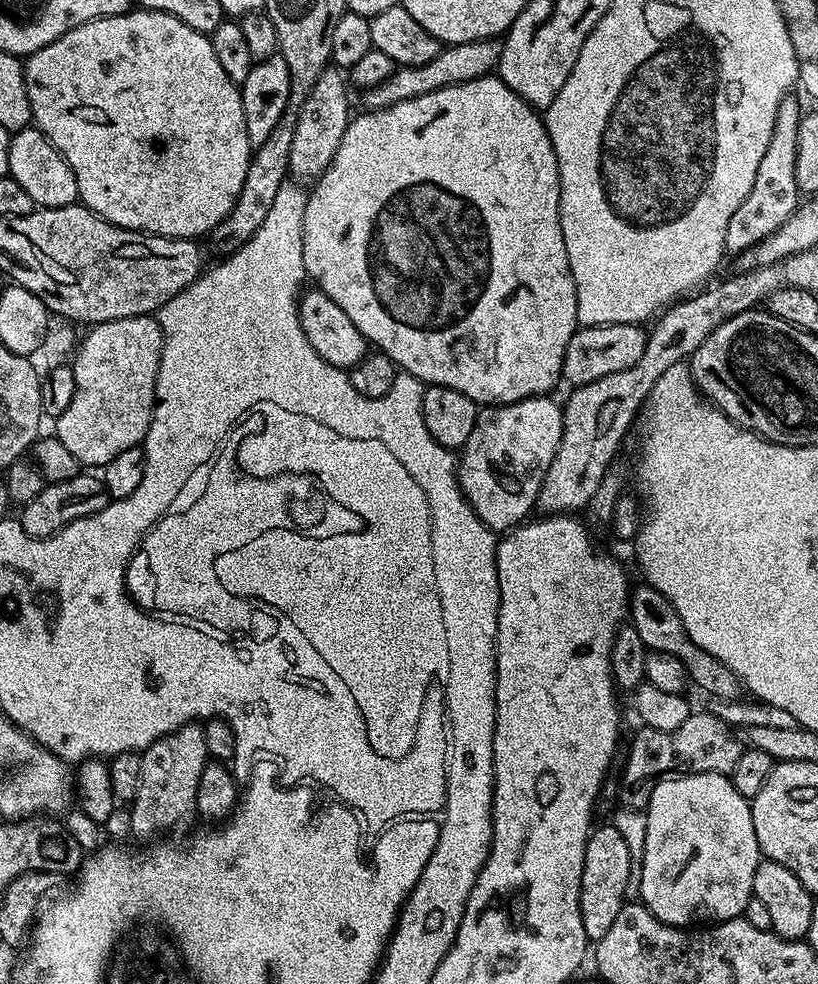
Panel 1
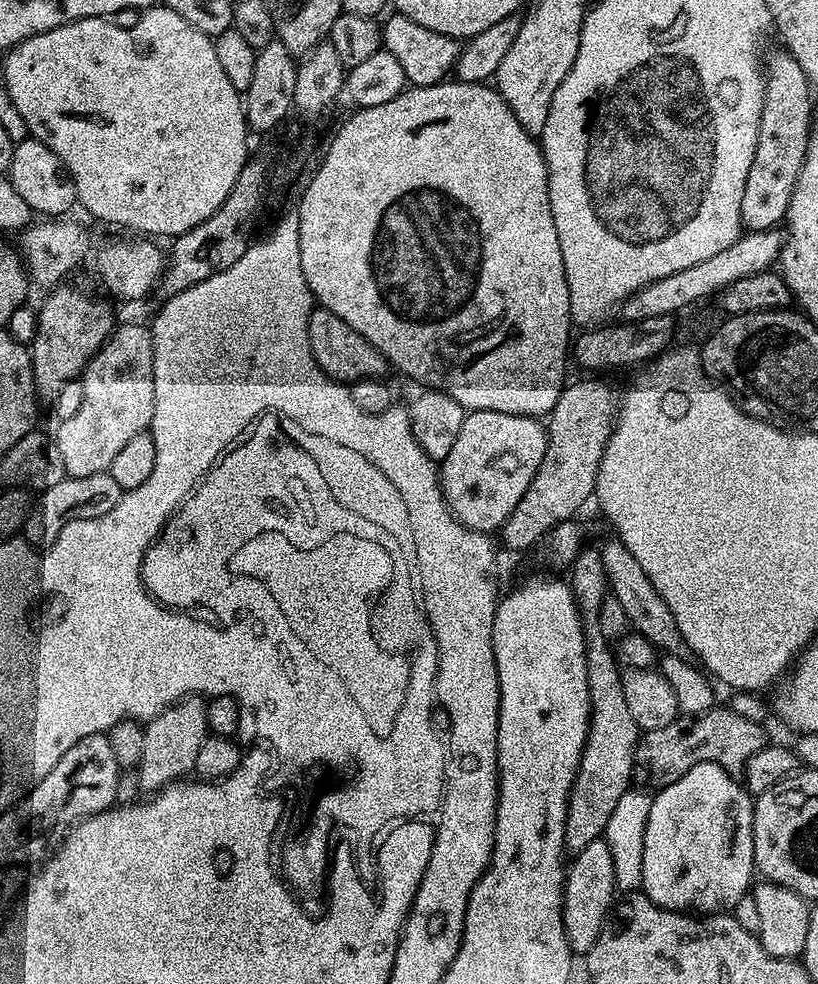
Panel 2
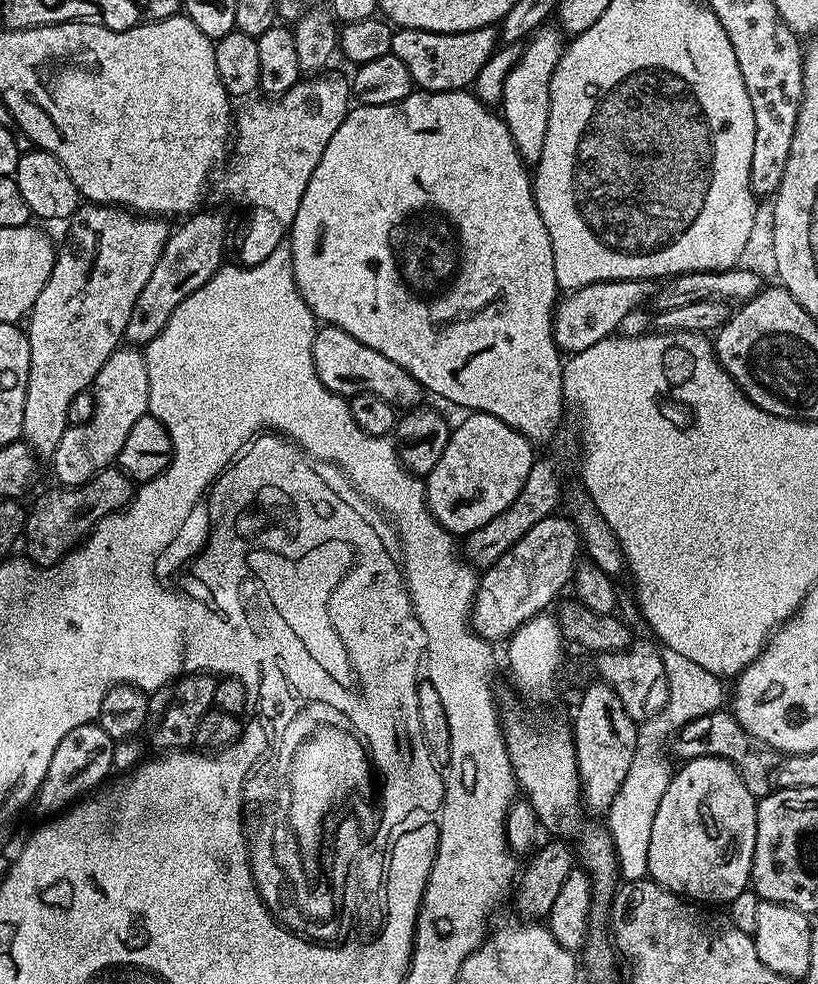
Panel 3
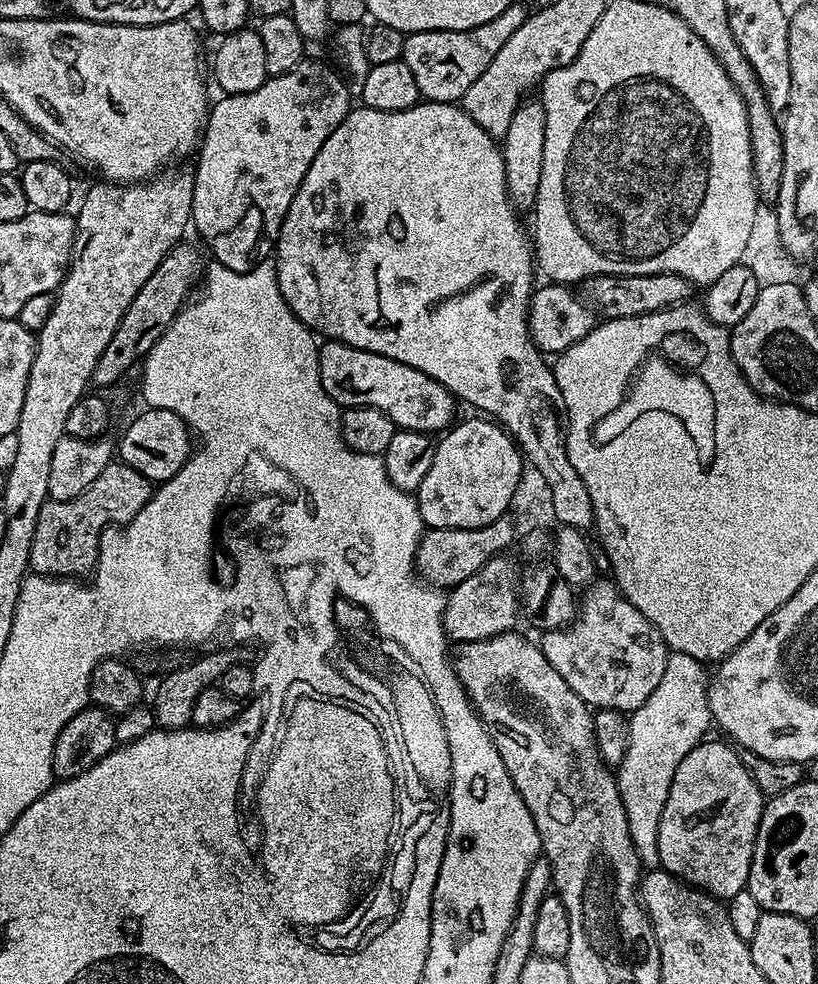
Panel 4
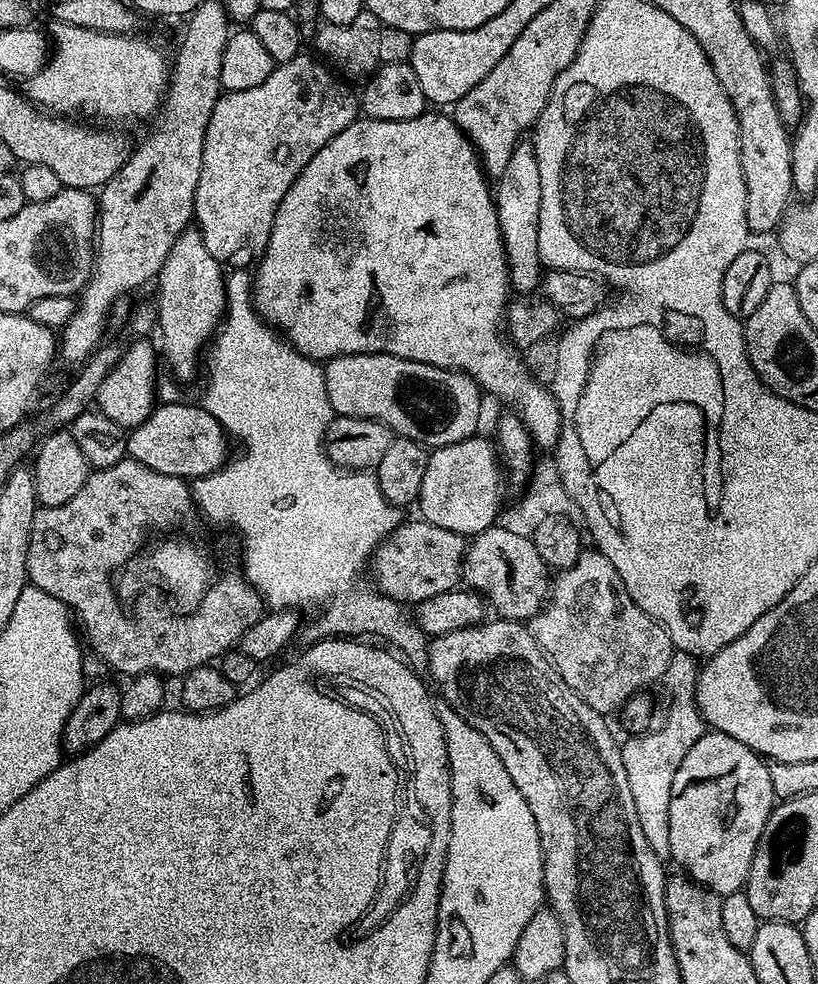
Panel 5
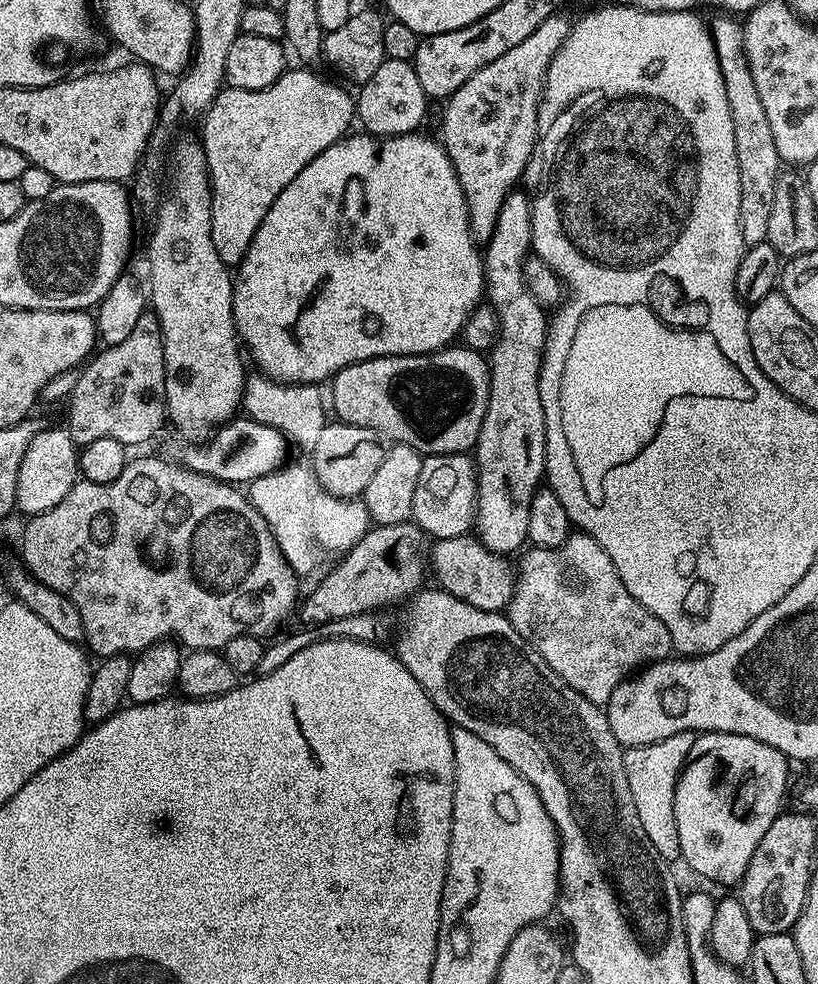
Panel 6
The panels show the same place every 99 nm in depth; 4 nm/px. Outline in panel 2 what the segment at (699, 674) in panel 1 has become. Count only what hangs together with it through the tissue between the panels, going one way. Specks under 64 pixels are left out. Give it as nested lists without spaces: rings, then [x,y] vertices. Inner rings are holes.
[[[611,539],[605,544],[599,545],[602,566],[606,566],[606,578],[611,599],[617,600],[622,606],[622,610],[626,610],[626,618],[631,631],[642,634],[661,653],[687,657],[689,655],[688,647],[674,622],[674,616],[670,614],[670,606],[666,606],[662,594],[658,594],[658,590],[654,590],[654,582],[650,582],[650,578],[646,578],[646,570],[642,570],[642,566],[634,558],[634,554],[630,554],[630,550],[626,550],[626,546],[620,539]]]

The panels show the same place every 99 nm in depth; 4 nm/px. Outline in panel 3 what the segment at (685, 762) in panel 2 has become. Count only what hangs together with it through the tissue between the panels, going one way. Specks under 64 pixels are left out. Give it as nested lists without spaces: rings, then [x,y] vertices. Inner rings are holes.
[[[728,710],[711,712],[702,718],[694,718],[689,724],[682,726],[674,733],[670,741],[670,752],[673,757],[676,755],[677,761],[680,762],[702,758],[703,756],[720,756],[726,762],[730,762],[734,766],[734,770],[738,770],[746,790],[750,790],[750,794],[757,798],[768,795],[774,784],[774,769],[778,763],[777,753],[772,750],[766,750],[766,745],[758,738],[754,738],[754,734],[742,730],[742,726],[736,720],[736,717]]]

